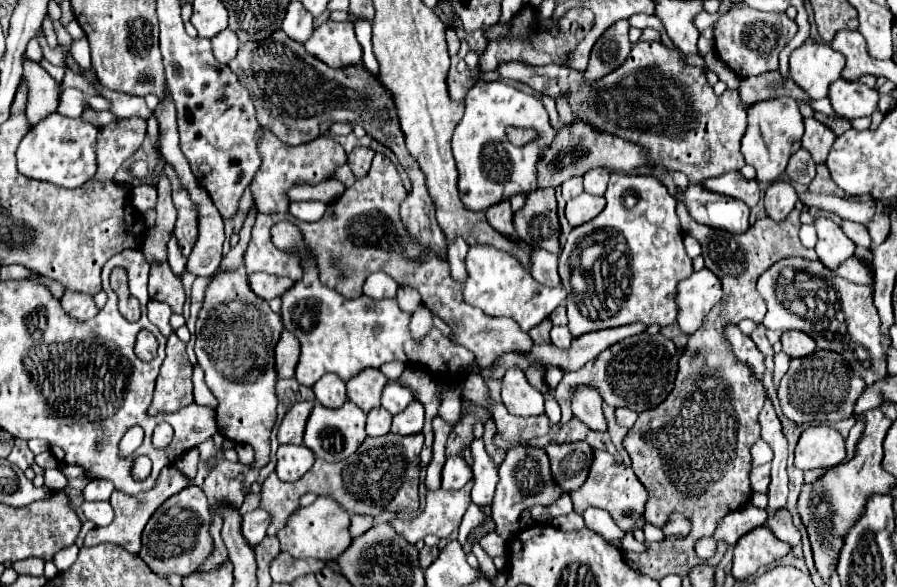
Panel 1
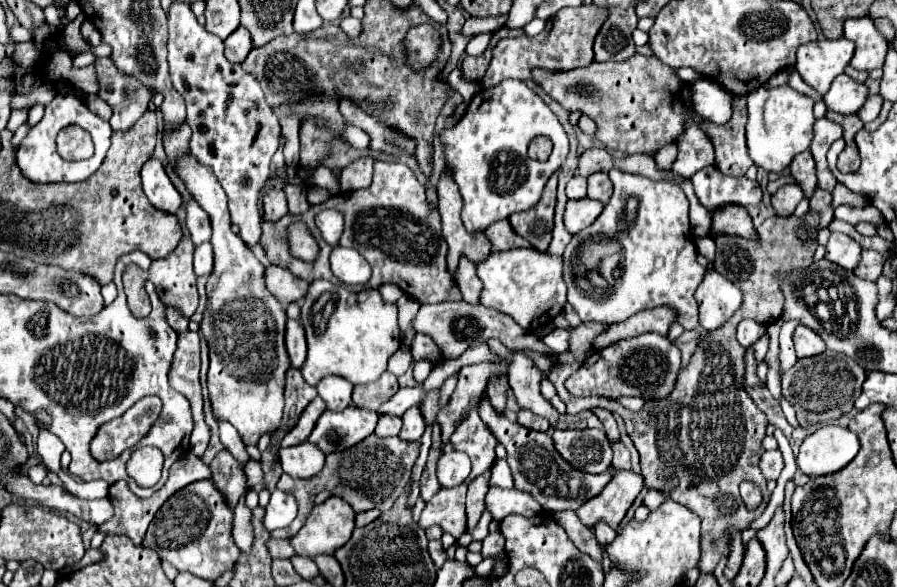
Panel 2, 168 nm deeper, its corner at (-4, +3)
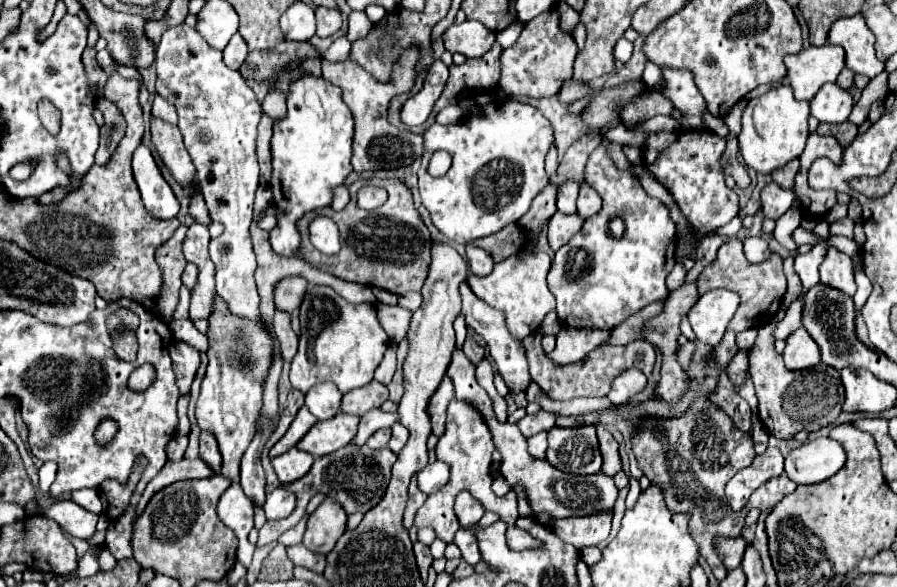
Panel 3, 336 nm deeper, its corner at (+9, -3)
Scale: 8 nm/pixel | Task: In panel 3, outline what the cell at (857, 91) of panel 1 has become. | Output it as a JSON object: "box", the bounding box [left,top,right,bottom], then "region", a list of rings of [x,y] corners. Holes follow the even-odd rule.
{"box":[809,84,853,124],"region":[[[837,84],[821,86],[809,104],[811,104],[811,114],[819,122],[829,122],[829,124],[845,122],[853,108],[851,94],[839,88]]]}

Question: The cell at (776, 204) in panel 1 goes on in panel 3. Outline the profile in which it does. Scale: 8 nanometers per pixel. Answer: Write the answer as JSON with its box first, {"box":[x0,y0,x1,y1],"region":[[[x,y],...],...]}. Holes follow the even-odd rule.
{"box":[761,182,795,220],"region":[[[771,182],[761,190],[761,210],[767,218],[777,220],[791,208],[793,198],[795,194],[791,190],[783,190],[779,184]]]}

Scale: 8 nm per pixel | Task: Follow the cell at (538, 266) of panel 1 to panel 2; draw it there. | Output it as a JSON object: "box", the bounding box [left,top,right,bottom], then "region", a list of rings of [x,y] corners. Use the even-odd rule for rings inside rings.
{"box":[484,220,528,252],"region":[[[498,220],[498,224],[490,224],[490,228],[484,230],[486,238],[492,244],[492,252],[506,252],[512,248],[520,248],[520,246],[528,246],[526,240],[518,238],[518,234],[510,228],[508,220]]]}

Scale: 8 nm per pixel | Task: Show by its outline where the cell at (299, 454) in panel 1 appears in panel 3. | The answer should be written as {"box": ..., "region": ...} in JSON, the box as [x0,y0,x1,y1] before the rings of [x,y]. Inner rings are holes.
{"box":[271,448,315,484],"region":[[[293,448],[271,460],[281,484],[289,484],[289,482],[303,478],[309,472],[309,468],[313,466],[313,462],[315,458],[309,452],[303,452],[299,448]]]}

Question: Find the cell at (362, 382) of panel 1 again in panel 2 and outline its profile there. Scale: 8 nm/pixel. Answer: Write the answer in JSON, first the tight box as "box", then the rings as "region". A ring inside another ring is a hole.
{"box":[352,372,398,412],"region":[[[384,372],[376,382],[354,386],[352,402],[358,408],[376,412],[386,400],[390,400],[398,392],[398,380],[394,374]]]}

